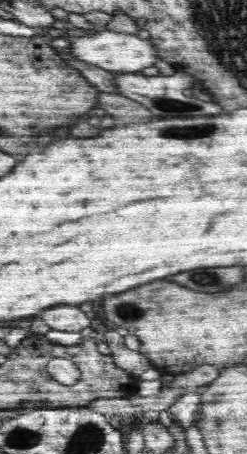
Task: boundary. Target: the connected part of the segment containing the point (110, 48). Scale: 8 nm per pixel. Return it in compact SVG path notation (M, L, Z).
M104 29L93 35L73 38L70 42L71 48L68 51L72 51L72 55L76 59L113 73L140 72L142 68L154 66L156 59L160 57L160 55L156 54L151 39L141 39L137 33L136 35L133 33L130 35L129 33L114 33Z

